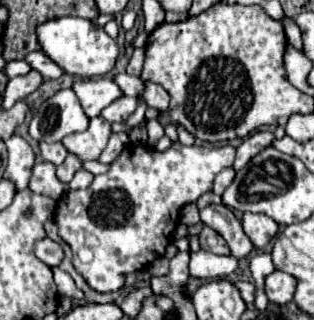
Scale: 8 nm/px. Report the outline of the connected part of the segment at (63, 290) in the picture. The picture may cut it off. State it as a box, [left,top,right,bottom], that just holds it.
[54,268,84,302]

